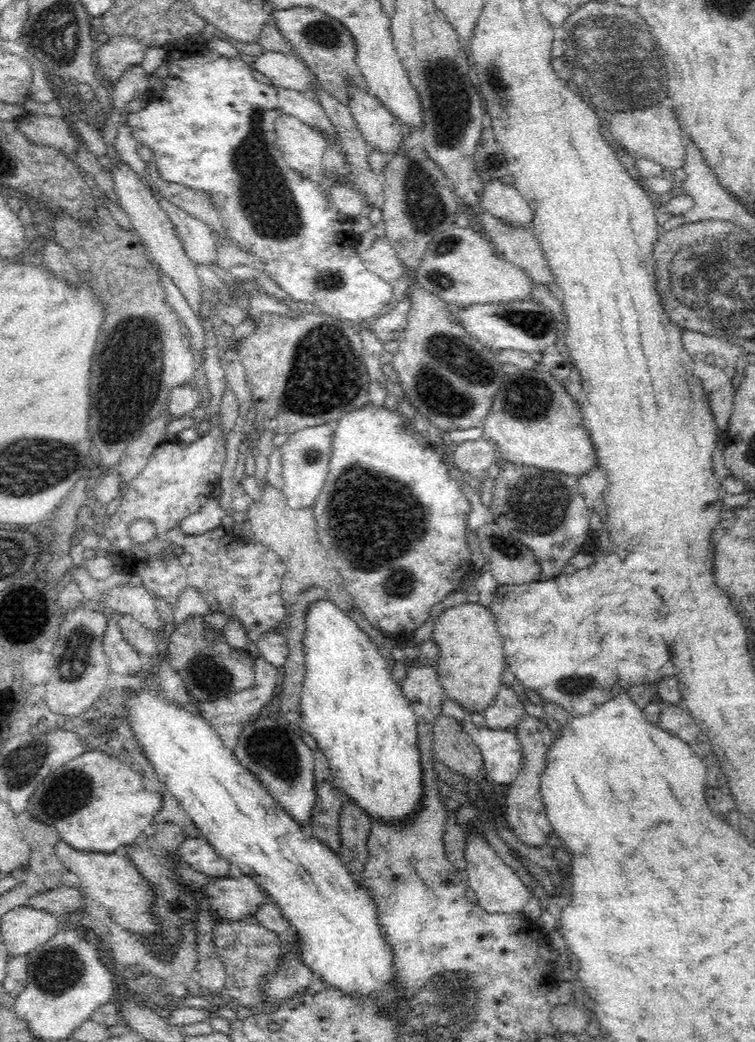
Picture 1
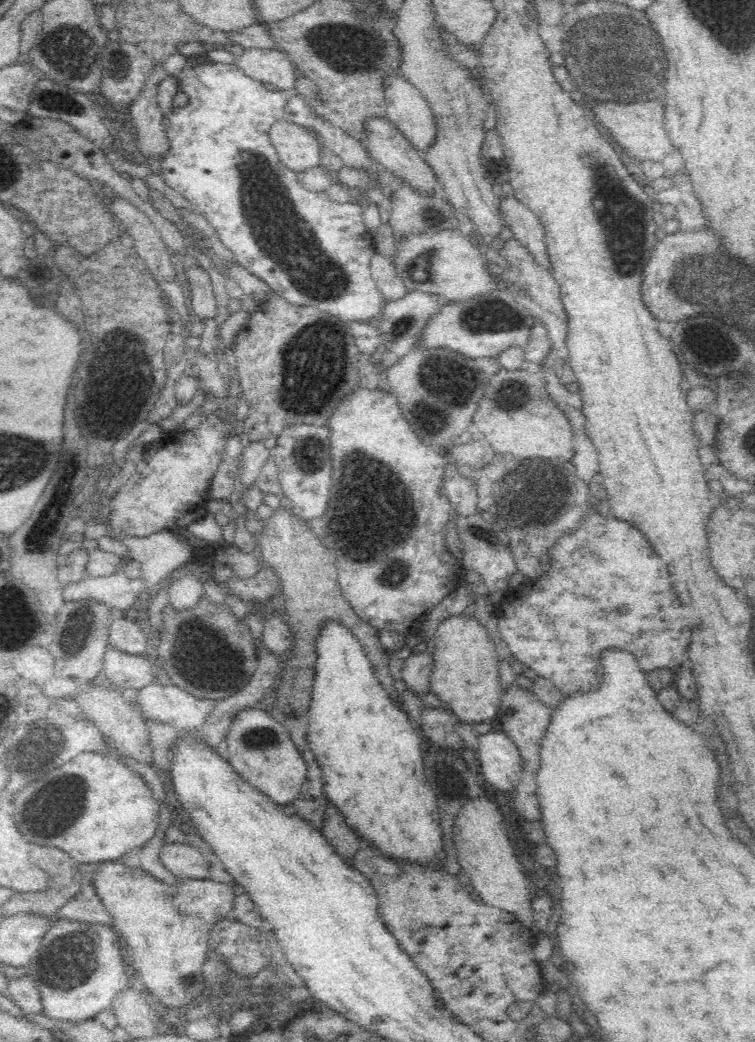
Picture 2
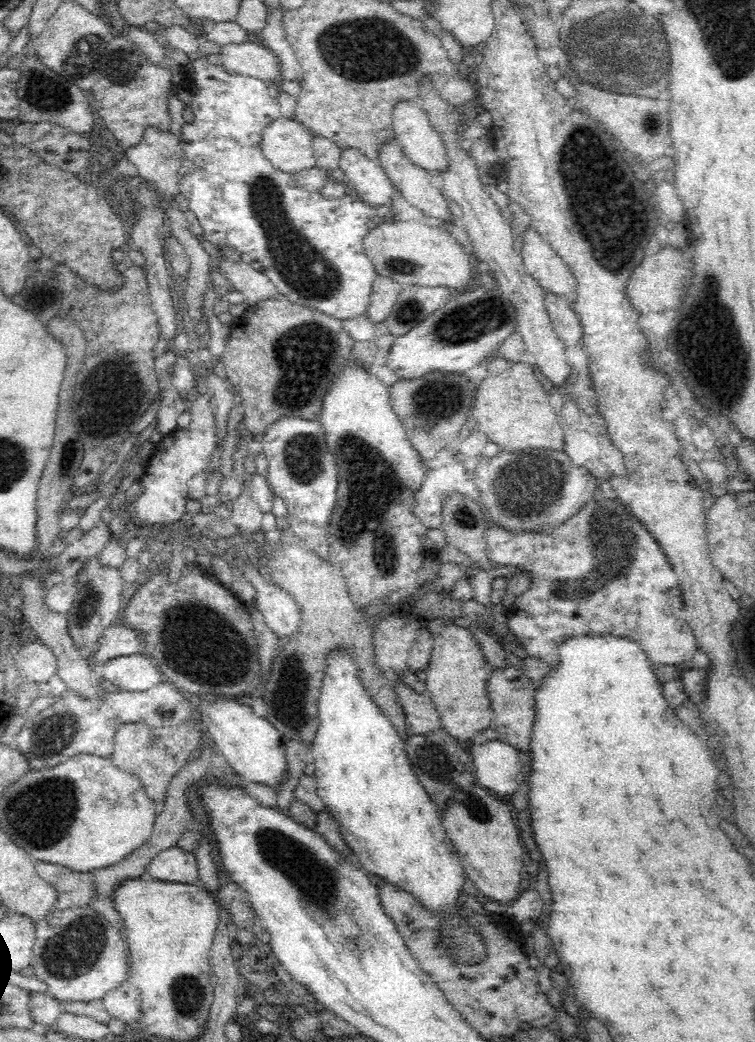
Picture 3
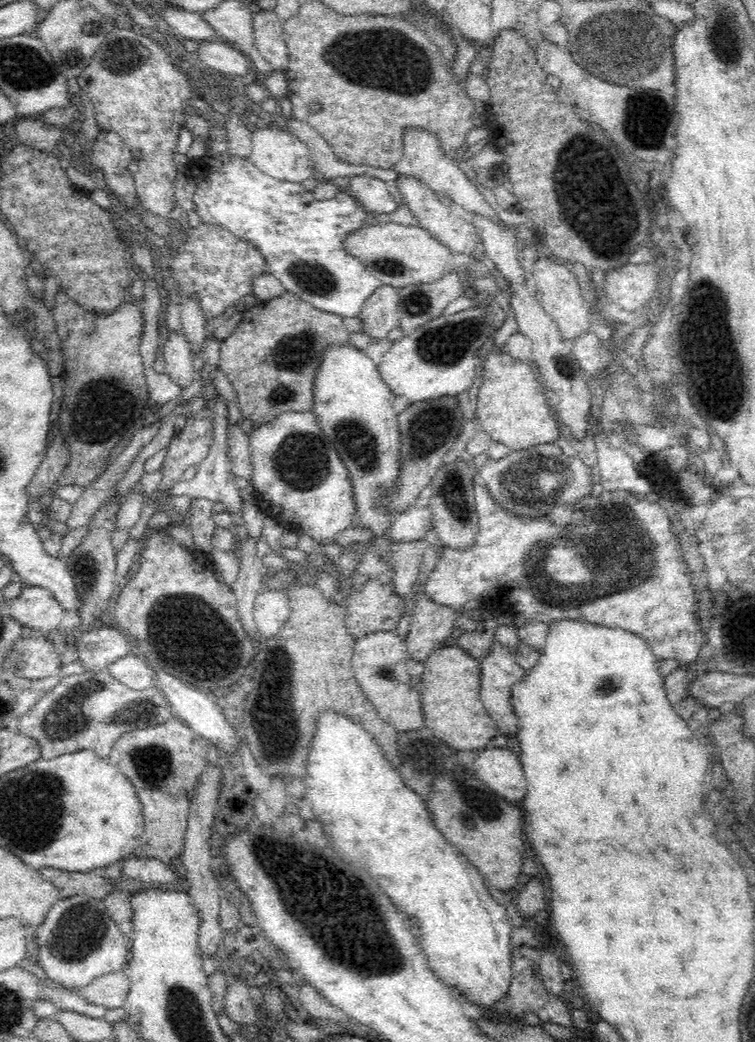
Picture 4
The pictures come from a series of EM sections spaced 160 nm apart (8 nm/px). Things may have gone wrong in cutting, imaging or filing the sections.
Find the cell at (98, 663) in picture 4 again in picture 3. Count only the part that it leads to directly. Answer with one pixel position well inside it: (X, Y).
(120, 641)

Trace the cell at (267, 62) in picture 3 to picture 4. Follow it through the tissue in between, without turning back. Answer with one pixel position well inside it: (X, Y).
(228, 60)

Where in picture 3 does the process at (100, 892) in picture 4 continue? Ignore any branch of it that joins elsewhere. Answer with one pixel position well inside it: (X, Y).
(74, 889)

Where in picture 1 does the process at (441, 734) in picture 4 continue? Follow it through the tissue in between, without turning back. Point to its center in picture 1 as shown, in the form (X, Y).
(471, 662)

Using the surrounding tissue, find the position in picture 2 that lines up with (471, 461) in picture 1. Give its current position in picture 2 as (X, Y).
(464, 465)

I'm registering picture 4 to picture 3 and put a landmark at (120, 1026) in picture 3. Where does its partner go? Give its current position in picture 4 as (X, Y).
(115, 1023)

